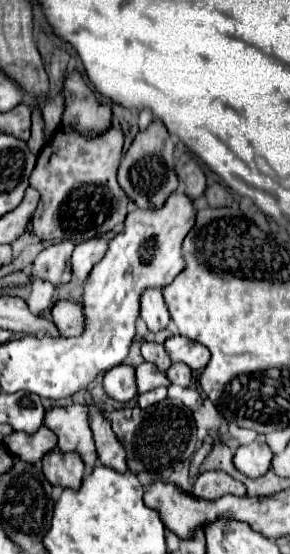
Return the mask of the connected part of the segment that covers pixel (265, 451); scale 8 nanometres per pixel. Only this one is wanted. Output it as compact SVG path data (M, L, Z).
M258 436L252 444L240 446L234 454L234 464L248 478L264 476L272 466L272 450L264 442L264 436Z

